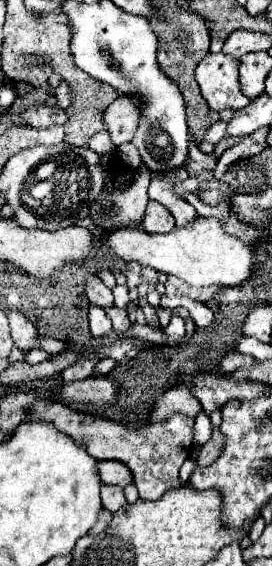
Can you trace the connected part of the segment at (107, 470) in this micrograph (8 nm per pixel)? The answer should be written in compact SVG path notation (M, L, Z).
M116 460L98 462L98 474L102 478L102 484L120 484L122 488L132 484L132 472L128 470L128 466Z

